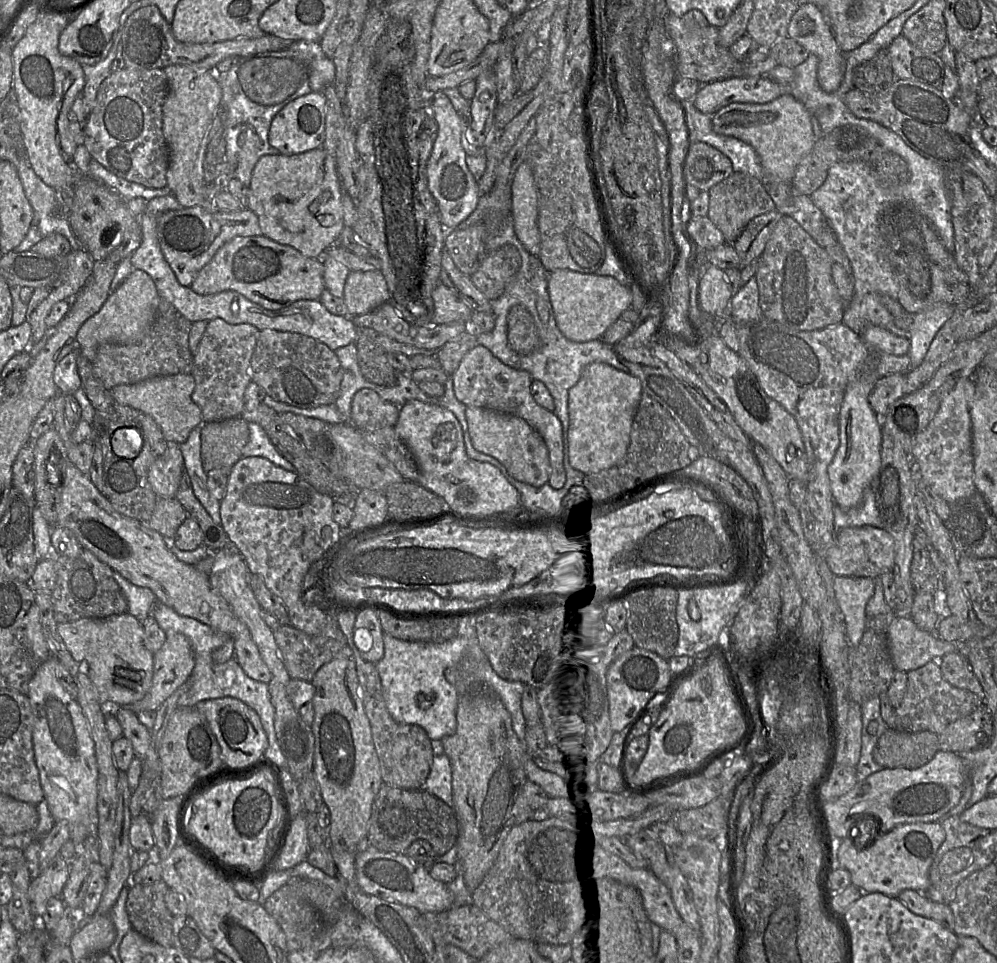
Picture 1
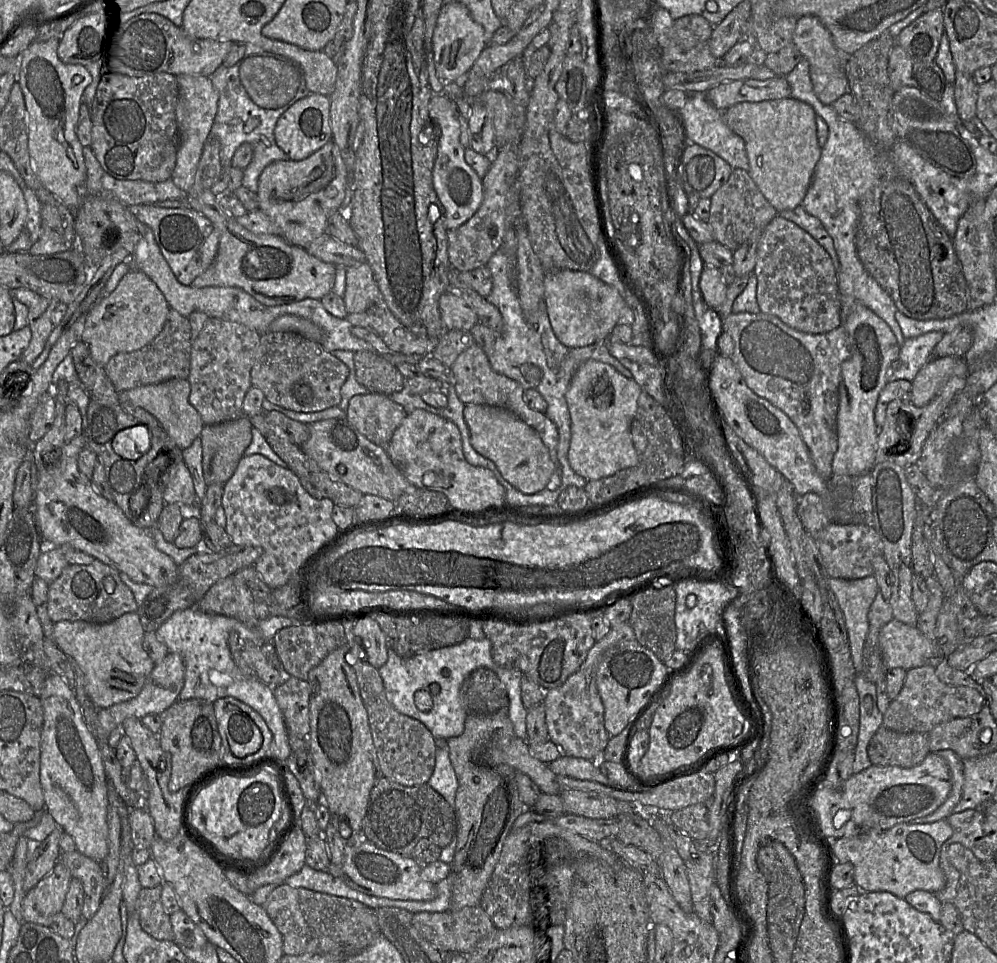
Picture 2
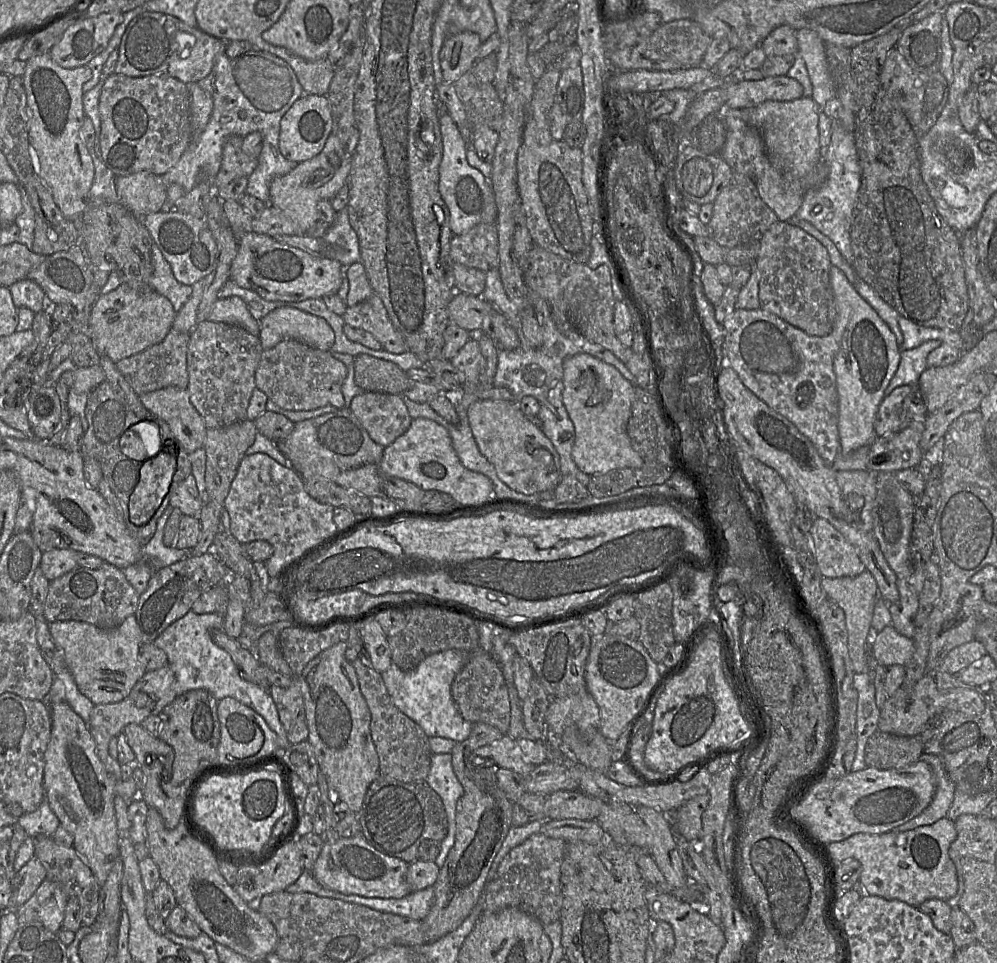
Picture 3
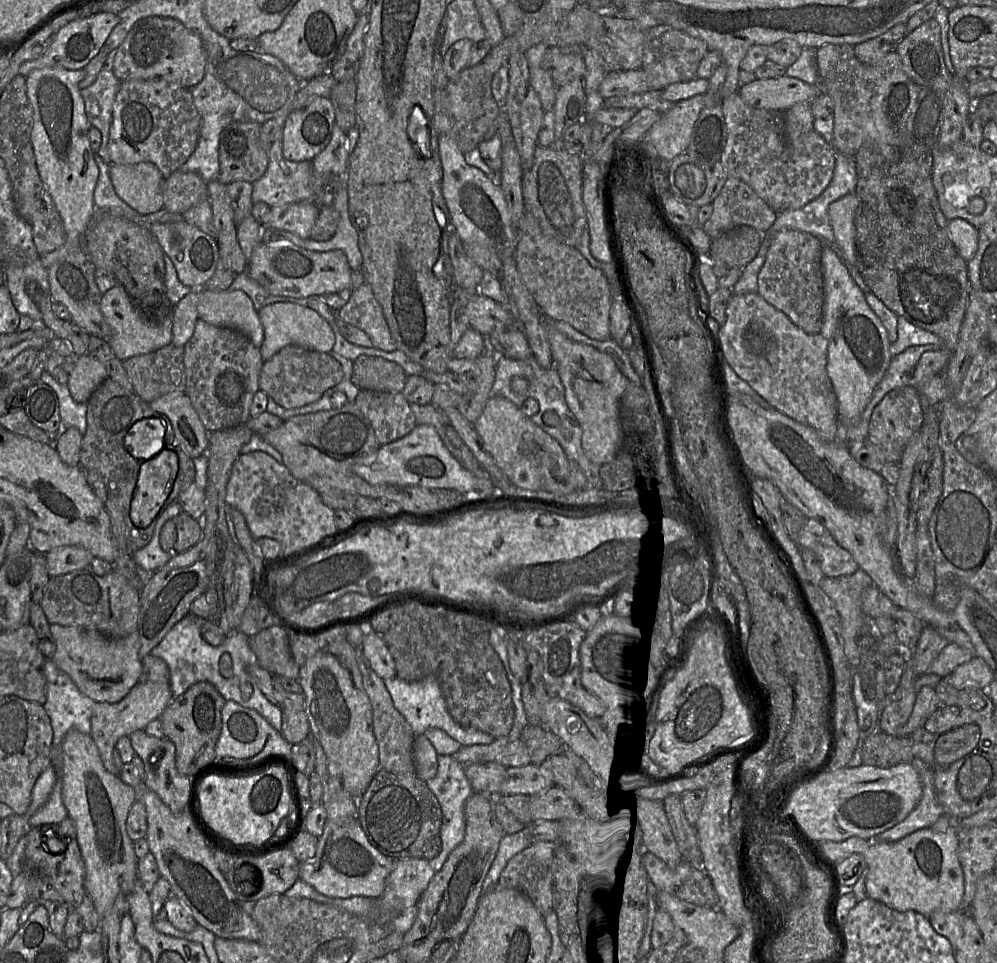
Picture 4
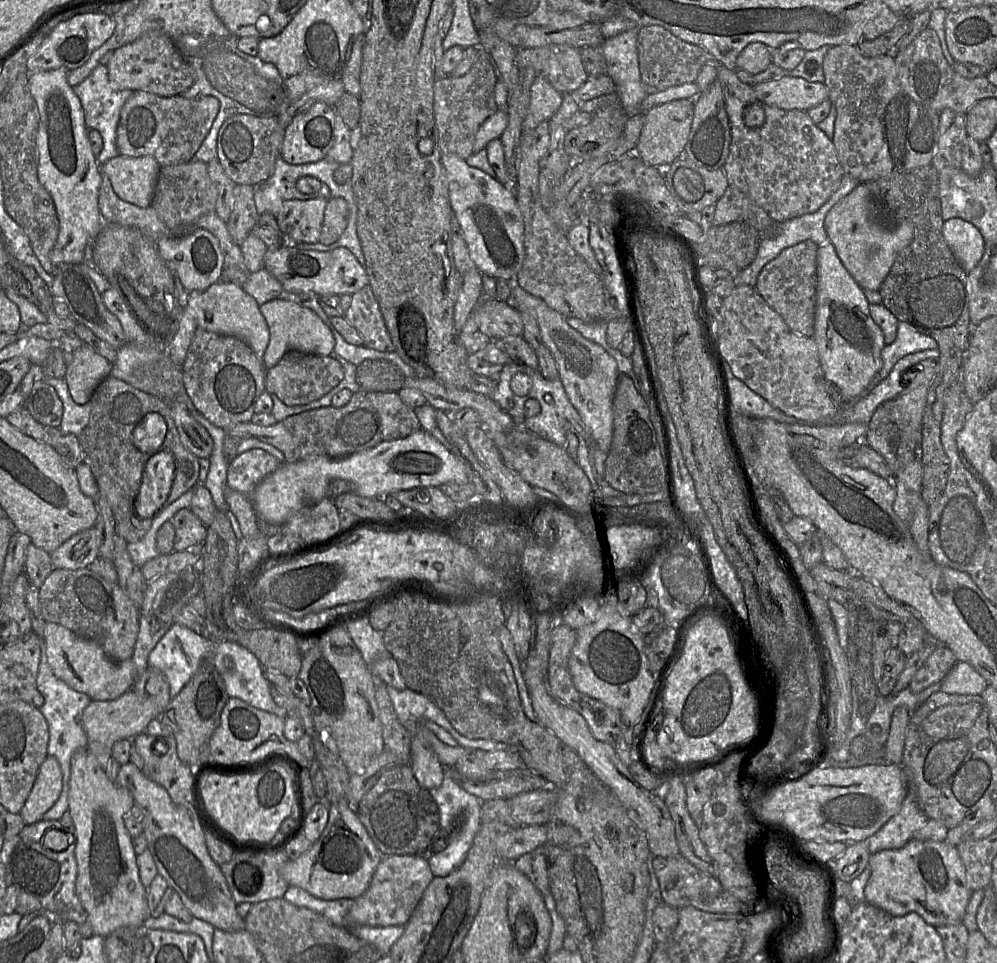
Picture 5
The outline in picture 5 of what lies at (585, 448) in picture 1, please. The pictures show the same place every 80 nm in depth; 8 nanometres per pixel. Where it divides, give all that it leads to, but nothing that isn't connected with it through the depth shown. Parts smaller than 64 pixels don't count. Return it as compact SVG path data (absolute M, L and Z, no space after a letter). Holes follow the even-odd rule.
M516 283L512 289L511 300L512 301L509 299L506 303L512 305L516 310L528 311L537 320L543 344L548 347L554 357L559 370L560 380L562 381L570 402L581 416L592 440L600 450L608 453L613 436L613 398L616 390L617 378L620 374L614 357L603 347L586 339L578 331L569 326L566 322L566 317L550 308L544 300L528 293Z

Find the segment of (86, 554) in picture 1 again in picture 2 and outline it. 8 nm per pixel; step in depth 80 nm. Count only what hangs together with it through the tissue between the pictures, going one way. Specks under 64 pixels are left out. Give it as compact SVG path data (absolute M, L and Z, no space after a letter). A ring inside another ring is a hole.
M98 559L89 565L68 564L60 576L49 585L49 617L54 623L61 620L107 623L125 613L137 612L139 606L135 597L121 580L119 573Z

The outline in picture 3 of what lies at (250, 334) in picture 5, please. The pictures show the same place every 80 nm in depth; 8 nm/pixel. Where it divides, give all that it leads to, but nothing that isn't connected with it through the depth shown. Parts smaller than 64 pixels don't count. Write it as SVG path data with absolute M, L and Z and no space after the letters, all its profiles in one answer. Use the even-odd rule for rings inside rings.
M238 296L218 298L208 316L208 320L239 326L254 336L260 335L260 321L256 320Z

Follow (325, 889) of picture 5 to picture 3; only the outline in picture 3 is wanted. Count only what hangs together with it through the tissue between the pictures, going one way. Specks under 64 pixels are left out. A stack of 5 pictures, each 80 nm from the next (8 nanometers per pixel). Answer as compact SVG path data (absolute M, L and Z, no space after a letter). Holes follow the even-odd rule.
M361 829L354 837L325 841L311 872L323 887L342 894L367 898L403 898L412 892L405 881L408 865L402 859L376 850L364 838Z

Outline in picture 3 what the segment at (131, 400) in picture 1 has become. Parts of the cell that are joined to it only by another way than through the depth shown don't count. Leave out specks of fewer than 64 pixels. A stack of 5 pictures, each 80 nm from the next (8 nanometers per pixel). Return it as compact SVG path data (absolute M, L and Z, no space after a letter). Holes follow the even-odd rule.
M166 387L139 395L139 399L148 411L169 425L180 446L187 453L204 446L207 428L203 418L191 403L187 388Z

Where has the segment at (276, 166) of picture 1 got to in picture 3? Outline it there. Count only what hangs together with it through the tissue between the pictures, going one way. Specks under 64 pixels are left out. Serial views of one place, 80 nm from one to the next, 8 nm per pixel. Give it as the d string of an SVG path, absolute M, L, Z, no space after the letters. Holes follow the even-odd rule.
M331 132L318 155L298 163L289 173L273 179L270 184L268 205L285 212L302 228L302 233L307 234L319 222L317 203L321 200L330 201L348 183L350 164L351 152Z

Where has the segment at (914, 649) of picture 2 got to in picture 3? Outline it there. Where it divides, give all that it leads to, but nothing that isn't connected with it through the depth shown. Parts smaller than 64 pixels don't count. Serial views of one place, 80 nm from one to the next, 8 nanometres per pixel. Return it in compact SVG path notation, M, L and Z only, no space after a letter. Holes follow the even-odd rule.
M893 625L886 626L875 635L872 655L878 664L885 667L905 666L912 658L913 653L913 639L898 633Z

